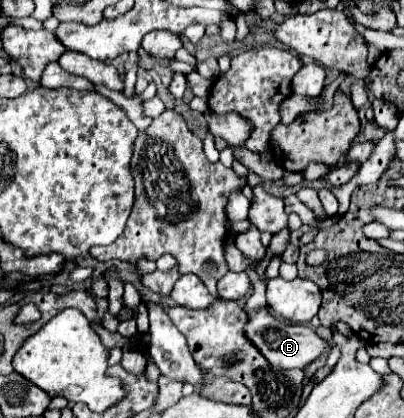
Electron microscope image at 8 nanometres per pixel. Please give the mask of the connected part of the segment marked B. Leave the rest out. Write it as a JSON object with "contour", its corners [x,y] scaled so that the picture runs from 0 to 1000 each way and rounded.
{"contour":[[[629,653],[624,663],[624,711],[609,720],[604,744],[614,744],[614,782],[604,787],[614,811],[624,811],[624,821],[644,835],[644,844],[663,859],[663,868],[673,878],[688,883],[752,883],[757,873],[767,873],[772,864],[782,864],[792,849],[812,844],[822,835],[822,816],[807,816],[797,806],[782,801],[782,792],[762,778],[723,778],[723,773],[703,773],[673,754],[658,749],[658,715],[653,715],[653,696],[658,696],[658,677],[639,667],[639,658]]]}

